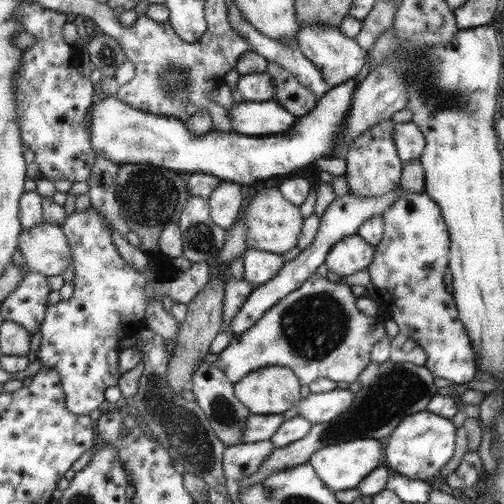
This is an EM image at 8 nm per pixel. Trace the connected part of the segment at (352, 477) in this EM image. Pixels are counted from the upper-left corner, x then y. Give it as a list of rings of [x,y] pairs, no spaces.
[[[363,438],[324,446],[311,454],[308,463],[315,471],[317,479],[321,480],[323,485],[334,494],[338,491],[356,489],[367,474],[378,469],[381,464],[379,458],[381,458],[379,441],[373,438]]]

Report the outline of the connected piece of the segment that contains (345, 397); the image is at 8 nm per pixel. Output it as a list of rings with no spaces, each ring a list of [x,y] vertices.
[[[333,389],[329,392],[318,392],[300,399],[297,404],[298,414],[306,418],[312,425],[329,423],[346,412],[355,401],[355,394],[349,389]]]

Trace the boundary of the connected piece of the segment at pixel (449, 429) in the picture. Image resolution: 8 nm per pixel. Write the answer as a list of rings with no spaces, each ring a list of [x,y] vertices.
[[[420,410],[402,418],[390,432],[385,447],[385,467],[410,480],[433,478],[453,456],[455,426],[431,411]]]

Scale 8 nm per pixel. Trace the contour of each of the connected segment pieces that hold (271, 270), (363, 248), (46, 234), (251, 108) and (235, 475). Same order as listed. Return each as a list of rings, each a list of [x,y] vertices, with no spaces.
[[[245,249],[242,253],[242,279],[257,288],[271,280],[283,266],[284,262],[279,254],[263,250]]]
[[[353,234],[330,248],[324,264],[328,272],[346,277],[370,266],[373,256],[374,247]]]
[[[41,222],[37,226],[24,229],[22,233],[19,233],[19,252],[29,271],[38,272],[45,277],[60,275],[61,271],[73,266],[70,246],[67,246],[65,234],[59,225]]]
[[[276,100],[265,102],[240,101],[227,111],[231,131],[249,137],[273,136],[291,130],[295,116]]]
[[[261,440],[259,442],[241,443],[235,446],[225,447],[221,470],[225,478],[225,489],[227,492],[237,492],[239,480],[255,474],[263,461],[269,457],[274,446],[270,440]]]

